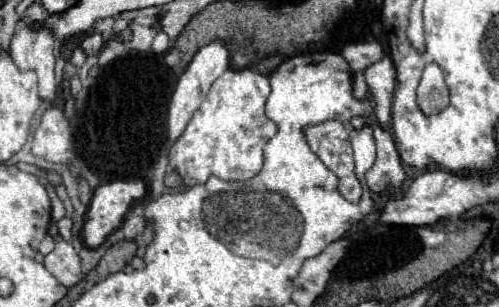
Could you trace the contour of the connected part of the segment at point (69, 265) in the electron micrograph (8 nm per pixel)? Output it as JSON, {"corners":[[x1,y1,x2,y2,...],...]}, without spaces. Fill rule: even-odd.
{"corners":[[55,235,53,241,55,241,55,249,49,255,45,255,43,265,59,283,63,283,65,287,73,287,81,275,79,255,73,249,73,245,65,241,61,235]]}

